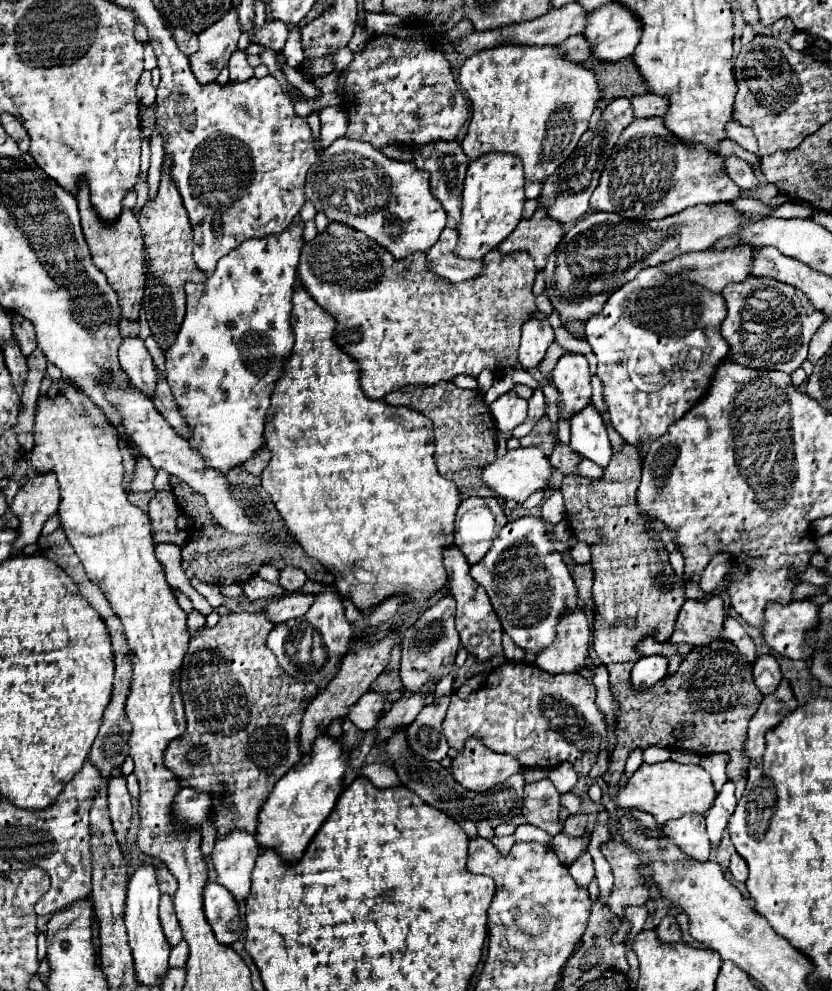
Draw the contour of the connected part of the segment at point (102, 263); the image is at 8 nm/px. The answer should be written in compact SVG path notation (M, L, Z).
M80 180L76 184L76 200L78 200L78 210L80 210L80 218L82 218L82 230L86 236L86 242L90 246L90 254L92 260L96 264L96 268L108 278L108 284L116 290L118 294L118 302L122 308L122 316L128 320L136 320L138 318L138 308L144 296L144 240L142 240L142 232L136 220L136 214L128 208L124 208L118 216L116 222L102 222L102 218L98 216L98 212L94 210L92 202L90 202L90 190L88 184L84 180Z

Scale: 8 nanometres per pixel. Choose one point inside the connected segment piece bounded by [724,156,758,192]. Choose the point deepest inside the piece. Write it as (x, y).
(741, 172)

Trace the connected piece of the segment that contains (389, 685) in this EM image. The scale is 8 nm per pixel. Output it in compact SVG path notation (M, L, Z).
M398 644L394 648L394 656L392 660L388 662L388 666L384 668L384 672L380 674L380 678L376 682L372 682L370 690L376 690L380 694L390 694L390 692L396 692L400 690L400 676L398 676L398 668L400 668L400 656L398 654Z

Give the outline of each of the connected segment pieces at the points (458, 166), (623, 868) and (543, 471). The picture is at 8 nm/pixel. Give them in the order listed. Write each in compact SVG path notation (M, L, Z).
M430 142L420 146L420 150L414 152L414 164L420 170L430 172L430 184L432 184L432 194L434 198L444 206L448 214L448 226L456 228L460 224L460 214L462 214L462 182L466 176L466 166L470 158L462 152L462 146L458 142Z
M610 840L602 844L602 854L608 858L614 874L614 888L612 888L608 906L622 920L620 930L614 934L614 942L624 942L630 930L630 924L622 916L624 908L642 906L648 900L648 890L642 886L642 878L638 874L638 866L642 864L642 860L638 854L632 854L618 840Z
M528 446L528 448L516 448L516 450L508 450L504 456L500 456L498 460L486 464L482 468L482 478L486 482L486 486L500 498L504 500L514 500L518 504L522 504L534 490L540 488L548 488L550 482L550 462L548 456L536 448L536 446Z

